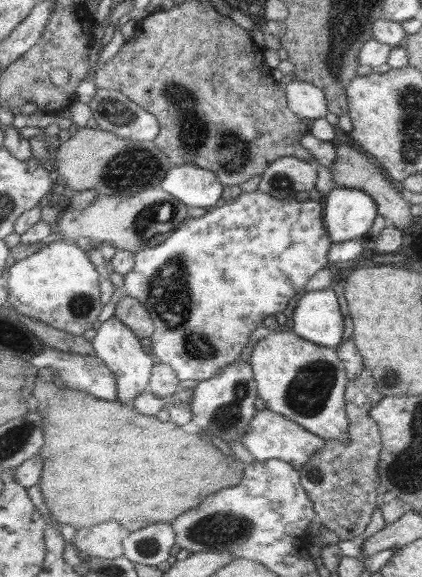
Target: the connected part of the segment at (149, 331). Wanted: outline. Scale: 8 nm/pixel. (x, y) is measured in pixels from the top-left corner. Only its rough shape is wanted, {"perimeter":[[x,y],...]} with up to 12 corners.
{"perimeter":[[123,293],[114,315],[139,338],[155,335],[151,312]]}

